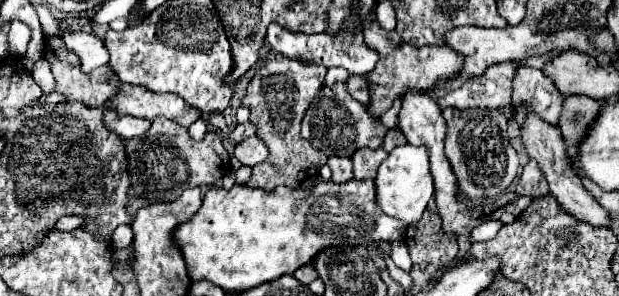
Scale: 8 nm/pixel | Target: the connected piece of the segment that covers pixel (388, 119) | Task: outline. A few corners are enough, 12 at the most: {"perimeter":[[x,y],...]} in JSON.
{"perimeter":[[401,97],[393,103],[393,109],[381,115],[381,123],[395,129]]}

